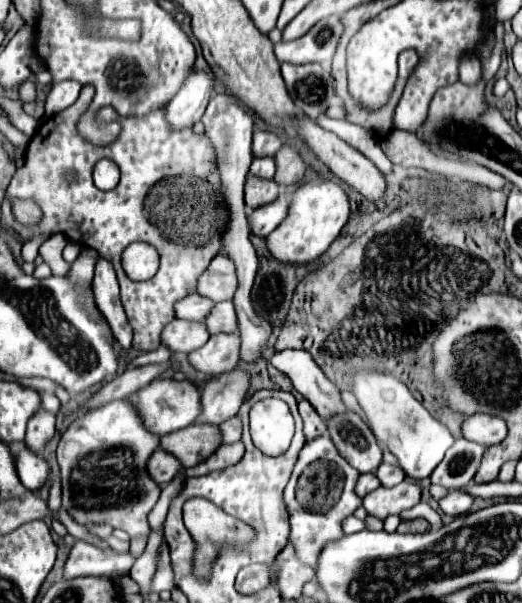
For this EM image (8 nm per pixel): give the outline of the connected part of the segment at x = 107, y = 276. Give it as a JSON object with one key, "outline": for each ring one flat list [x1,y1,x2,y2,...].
{"outline":[[97,257,95,263,95,279,93,279,93,293,97,307,105,315,107,323,113,329,115,339,121,343,121,347,131,347,133,341,133,329,127,323,125,309,119,299,119,283,115,277,115,267,105,257]]}

